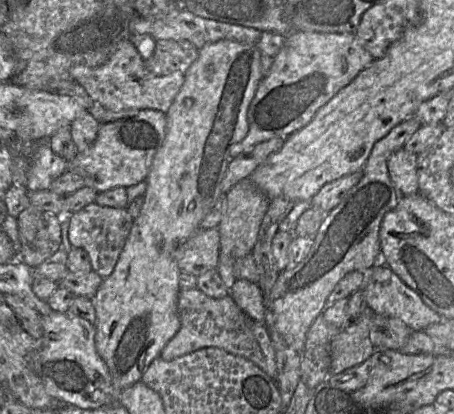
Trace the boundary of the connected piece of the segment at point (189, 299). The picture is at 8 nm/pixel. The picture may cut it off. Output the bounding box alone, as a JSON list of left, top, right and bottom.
[161,287,276,380]

